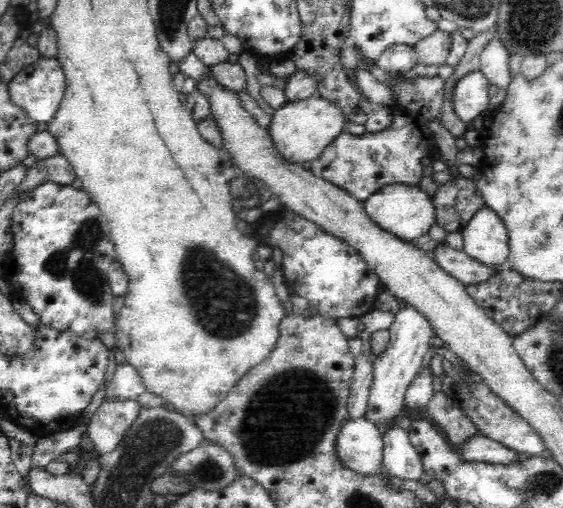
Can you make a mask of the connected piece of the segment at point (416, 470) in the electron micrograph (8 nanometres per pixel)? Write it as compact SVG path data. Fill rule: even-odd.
M393 425L383 434L383 465L388 476L393 475L400 480L420 480L425 474L409 433Z

